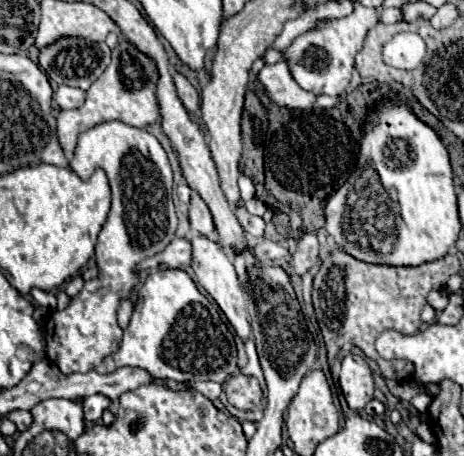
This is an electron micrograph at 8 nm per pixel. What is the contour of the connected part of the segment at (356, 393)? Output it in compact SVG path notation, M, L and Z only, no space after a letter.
M348 354L342 360L340 386L352 410L362 410L372 400L374 380L372 380L372 370L368 368L368 362L364 356Z

